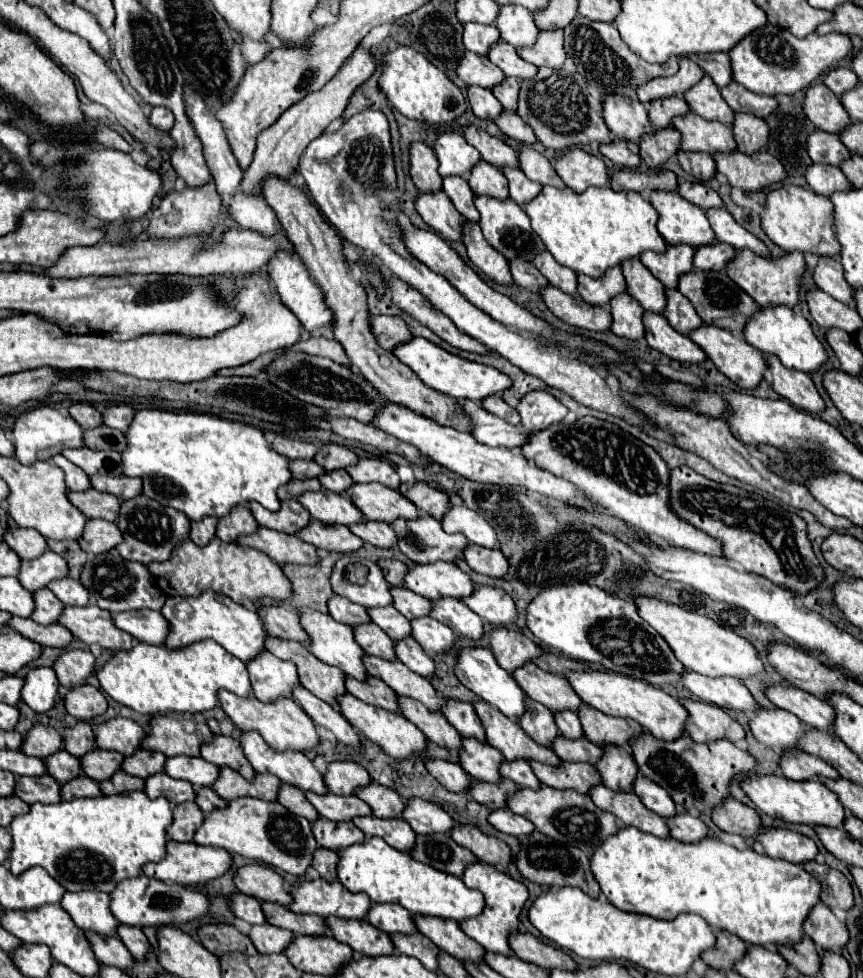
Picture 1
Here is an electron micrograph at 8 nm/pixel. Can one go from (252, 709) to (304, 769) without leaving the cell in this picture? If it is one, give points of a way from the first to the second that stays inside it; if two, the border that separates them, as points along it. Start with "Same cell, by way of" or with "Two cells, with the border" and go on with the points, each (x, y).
Two cells, with the border (245, 733), (250, 730), (257, 730), (262, 735), (262, 738), (277, 751), (306, 753)

